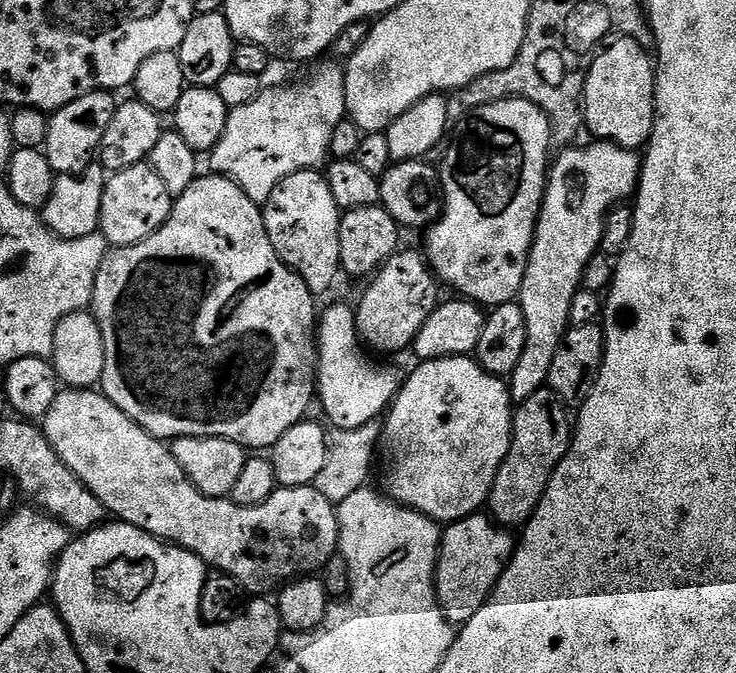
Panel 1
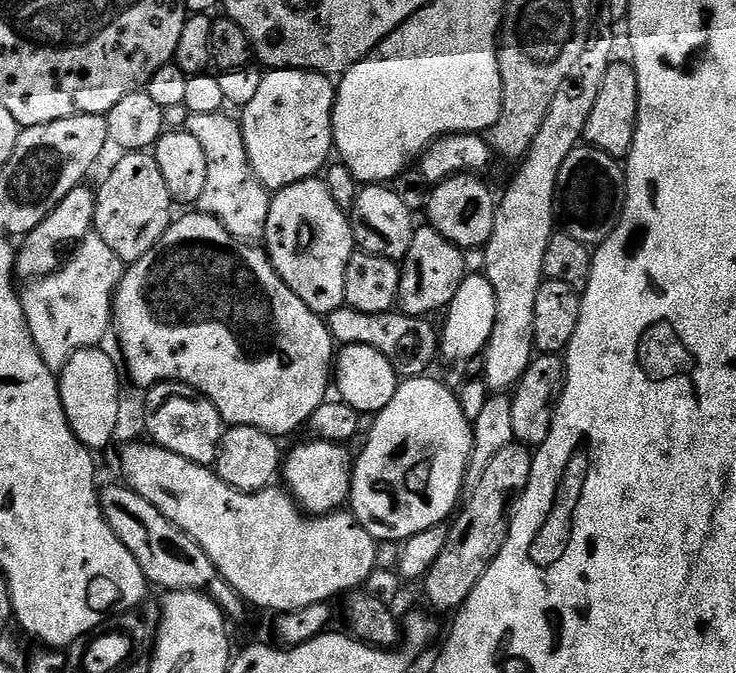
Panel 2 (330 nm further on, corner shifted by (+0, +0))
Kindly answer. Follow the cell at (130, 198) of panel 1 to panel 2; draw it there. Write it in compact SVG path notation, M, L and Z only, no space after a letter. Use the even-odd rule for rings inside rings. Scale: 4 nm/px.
M151 151L125 152L119 158L121 160L96 192L94 232L110 246L110 250L114 250L118 259L130 265L162 238L174 219L174 201L170 190L166 190L162 170L158 170L158 162Z

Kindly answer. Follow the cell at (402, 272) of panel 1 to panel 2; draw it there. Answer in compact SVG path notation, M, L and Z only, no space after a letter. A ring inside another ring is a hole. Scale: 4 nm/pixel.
M430 226L417 227L412 233L410 250L400 264L400 281L396 291L396 308L407 316L431 317L431 312L447 309L452 299L458 294L464 281L465 253L451 244L438 230Z

